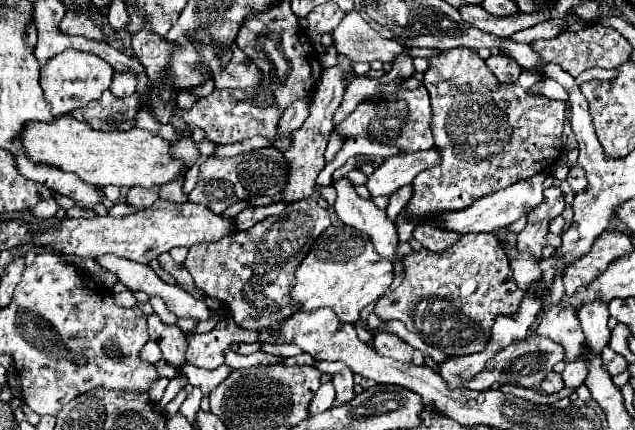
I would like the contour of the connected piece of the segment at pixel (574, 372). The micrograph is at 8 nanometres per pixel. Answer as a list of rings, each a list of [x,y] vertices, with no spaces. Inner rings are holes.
[[[583,360],[577,362],[569,362],[563,370],[562,378],[565,380],[565,386],[569,388],[579,388],[587,376],[587,364]]]

